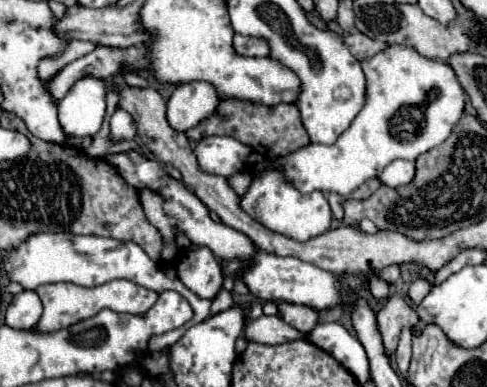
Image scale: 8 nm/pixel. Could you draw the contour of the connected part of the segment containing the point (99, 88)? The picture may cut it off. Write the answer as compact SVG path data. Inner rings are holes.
M87 75L79 79L59 103L59 121L73 137L95 135L105 117L107 85L103 79Z

